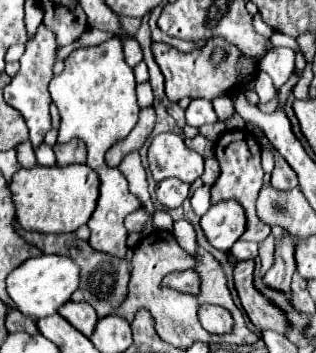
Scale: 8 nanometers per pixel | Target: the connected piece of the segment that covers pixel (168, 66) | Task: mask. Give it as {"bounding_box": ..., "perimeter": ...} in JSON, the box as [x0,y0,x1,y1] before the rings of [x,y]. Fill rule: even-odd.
{"bounding_box":[152,37,260,103],"perimeter":[[[212,37],[210,41],[206,41],[204,47],[192,49],[190,53],[182,53],[166,43],[152,43],[152,53],[166,79],[166,95],[174,103],[180,101],[182,97],[190,97],[190,99],[204,97],[208,101],[214,101],[216,97],[234,97],[236,91],[240,91],[244,85],[254,81],[260,71],[256,61],[250,61],[250,57],[242,57],[242,53],[238,53],[238,47],[222,41],[222,37]],[[214,47],[224,47],[228,51],[228,59],[222,65],[210,63],[210,53]]]}

